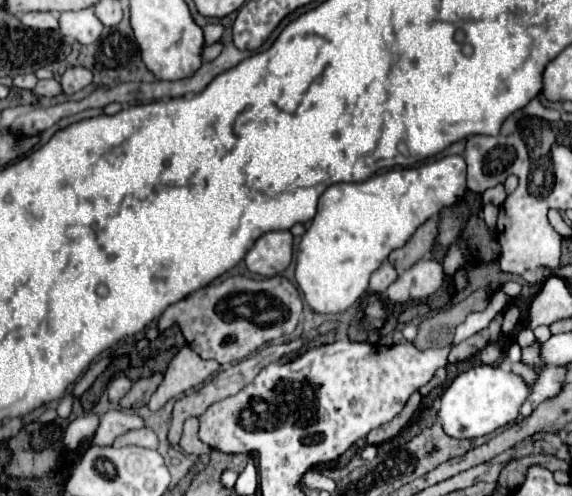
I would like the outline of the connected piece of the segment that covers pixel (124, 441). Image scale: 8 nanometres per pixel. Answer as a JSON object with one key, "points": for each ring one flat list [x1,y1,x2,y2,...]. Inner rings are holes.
{"points":[[144,426,144,428,138,428,138,430,130,430,130,432,126,432,126,434,122,434,122,436,118,436,114,440,116,448,118,446,130,446,130,444,156,450,158,448,158,438,156,438,156,434,148,426]]}

